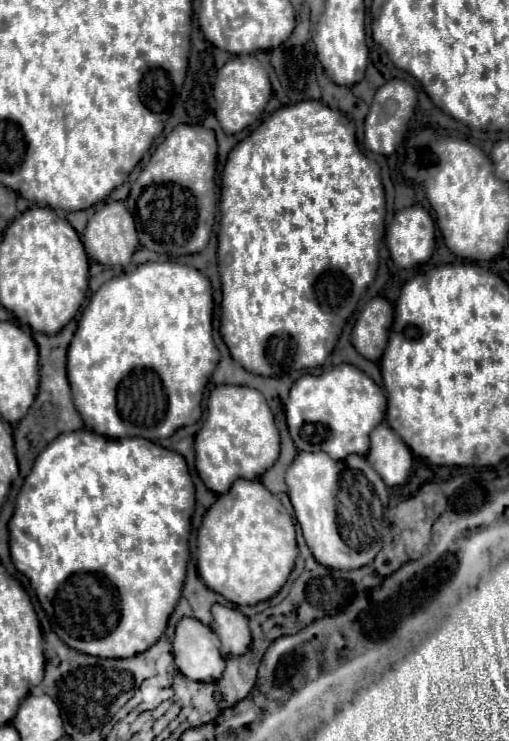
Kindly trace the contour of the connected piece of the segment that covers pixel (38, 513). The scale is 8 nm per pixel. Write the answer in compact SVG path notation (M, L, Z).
M75 430L67 434L59 434L47 448L35 458L35 464L25 478L17 502L15 512L7 524L9 528L9 548L11 548L11 560L15 568L25 574L31 582L31 588L41 604L41 608L47 612L47 616L59 626L57 636L71 646L73 650L79 650L89 656L97 658L131 658L135 654L141 654L149 650L165 632L167 620L181 596L183 580L185 580L185 568L189 560L189 522L191 514L195 510L193 502L193 482L185 464L185 458L181 454L175 454L171 450L165 450L163 446L157 446L145 438L121 438L111 440L105 436L99 436L91 430Z

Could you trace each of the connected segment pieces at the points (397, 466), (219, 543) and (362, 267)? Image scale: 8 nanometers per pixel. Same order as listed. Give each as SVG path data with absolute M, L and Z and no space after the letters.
M381 422L371 434L371 448L367 452L367 462L377 470L387 486L399 486L407 480L413 456L407 444L391 430L387 422Z
M237 480L229 492L221 494L205 512L197 532L197 572L201 580L217 594L237 606L269 600L287 582L297 558L295 524L277 496L273 496L259 480Z
M305 100L289 106L281 106L273 114L269 114L257 130L241 140L227 156L223 174L221 174L221 204L219 204L221 220L219 220L219 272L223 286L223 302L221 302L221 336L227 344L233 360L237 360L245 370L259 376L281 376L285 370L301 370L315 368L325 364L329 352L333 350L337 336L361 298L367 286L373 282L379 262L379 240L385 234L385 192L379 176L379 166L369 158L365 158L355 140L353 122L339 110L331 110L319 100Z

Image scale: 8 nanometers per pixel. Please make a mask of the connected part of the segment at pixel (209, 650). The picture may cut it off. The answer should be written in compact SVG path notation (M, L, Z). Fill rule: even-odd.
M181 618L175 628L173 656L177 668L197 682L217 682L225 660L219 652L217 634L195 618Z

